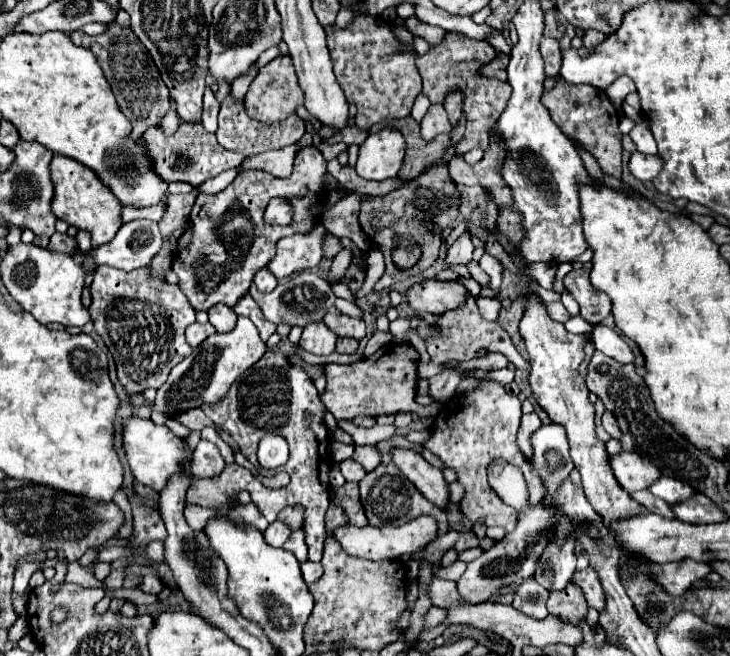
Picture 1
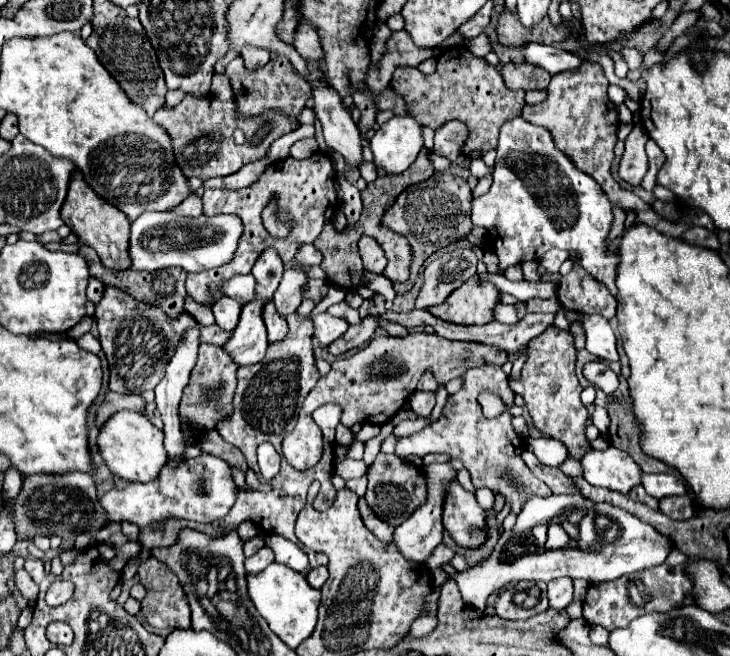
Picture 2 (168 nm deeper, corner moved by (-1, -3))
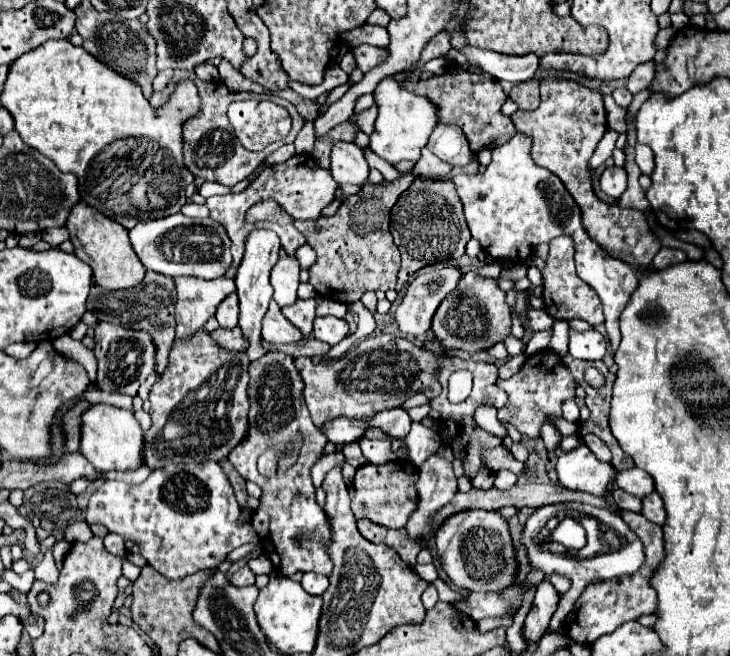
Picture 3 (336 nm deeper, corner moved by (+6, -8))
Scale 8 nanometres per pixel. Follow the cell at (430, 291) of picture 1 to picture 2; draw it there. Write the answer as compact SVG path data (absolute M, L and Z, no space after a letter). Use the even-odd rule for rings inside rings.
M478 276L472 280L466 280L448 300L436 308L430 308L430 312L446 322L454 324L488 324L494 320L494 308L500 302L500 292L490 282L480 282Z

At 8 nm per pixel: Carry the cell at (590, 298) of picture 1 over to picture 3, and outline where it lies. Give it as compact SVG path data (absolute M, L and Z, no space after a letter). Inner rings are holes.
M557 237L549 243L549 259L547 267L543 269L543 301L545 301L545 311L553 319L583 319L591 323L593 327L603 323L603 305L597 297L597 293L577 277L575 273L575 243L571 237Z

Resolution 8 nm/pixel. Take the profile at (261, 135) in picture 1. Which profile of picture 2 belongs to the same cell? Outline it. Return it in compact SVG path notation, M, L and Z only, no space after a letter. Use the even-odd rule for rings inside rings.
M270 52L268 64L254 72L246 70L242 56L236 56L234 60L228 62L226 76L230 78L230 84L234 88L234 100L238 102L238 112L244 116L266 114L268 110L282 110L288 116L292 116L292 120L298 120L300 110L306 106L306 100L312 94L308 82L292 68L290 60L276 52Z

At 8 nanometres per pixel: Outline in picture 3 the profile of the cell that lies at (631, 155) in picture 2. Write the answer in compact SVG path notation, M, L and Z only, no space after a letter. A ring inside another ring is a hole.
M607 167L601 175L601 191L609 197L621 197L627 189L627 171L621 167Z

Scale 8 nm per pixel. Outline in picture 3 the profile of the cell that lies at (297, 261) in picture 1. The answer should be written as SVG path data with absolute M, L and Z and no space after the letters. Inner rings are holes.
M305 243L303 247L299 247L299 249L297 249L295 257L297 257L297 261L299 261L299 265L301 265L301 269L303 269L303 271L307 271L307 269L315 263L315 251L313 251L307 243Z

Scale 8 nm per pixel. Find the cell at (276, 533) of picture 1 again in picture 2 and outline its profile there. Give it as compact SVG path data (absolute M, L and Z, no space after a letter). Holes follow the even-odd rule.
M260 548L254 556L246 558L246 572L248 574L258 574L272 562L274 562L274 554L268 548Z

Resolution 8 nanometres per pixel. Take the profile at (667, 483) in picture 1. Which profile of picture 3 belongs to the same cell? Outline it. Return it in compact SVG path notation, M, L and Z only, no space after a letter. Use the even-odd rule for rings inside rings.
M629 469L629 471L619 471L617 475L617 487L625 489L627 493L635 495L635 497L647 497L649 493L655 493L655 485L653 479L649 477L649 473L641 471L641 469Z

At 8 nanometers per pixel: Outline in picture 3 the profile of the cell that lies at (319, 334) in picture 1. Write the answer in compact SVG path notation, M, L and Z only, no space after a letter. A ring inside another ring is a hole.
M315 317L313 321L313 337L329 345L335 345L347 337L347 331L347 323L337 317Z

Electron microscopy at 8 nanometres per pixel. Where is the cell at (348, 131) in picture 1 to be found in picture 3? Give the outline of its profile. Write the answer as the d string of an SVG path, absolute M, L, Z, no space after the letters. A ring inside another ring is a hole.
M359 45L359 47L353 47L351 49L355 59L357 59L357 65L363 73L367 73L369 69L381 65L381 61L385 61L385 57L389 57L389 51L387 47L373 47L373 45Z

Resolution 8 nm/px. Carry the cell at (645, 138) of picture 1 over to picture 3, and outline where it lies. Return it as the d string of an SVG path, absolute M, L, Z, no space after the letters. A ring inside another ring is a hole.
M637 143L637 147L635 147L635 161L637 161L637 165L639 165L643 175L651 175L653 173L653 165L655 165L653 163L653 151L647 145Z

